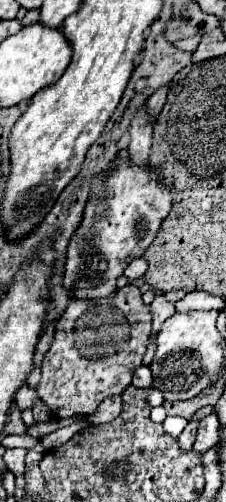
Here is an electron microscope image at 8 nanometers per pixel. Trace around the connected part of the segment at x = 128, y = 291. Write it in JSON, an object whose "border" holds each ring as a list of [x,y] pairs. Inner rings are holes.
{"border":[[[126,285],[122,289],[118,289],[112,297],[102,297],[102,299],[78,299],[72,301],[62,319],[56,325],[56,335],[54,341],[48,349],[48,353],[44,355],[42,361],[42,379],[38,383],[38,397],[50,407],[52,415],[56,419],[64,419],[64,417],[72,417],[76,413],[94,413],[98,409],[98,405],[104,401],[104,397],[110,395],[122,395],[124,389],[130,385],[130,379],[136,371],[136,367],[142,365],[142,357],[146,353],[148,347],[148,339],[150,339],[150,323],[152,323],[152,315],[150,315],[150,305],[146,305],[142,299],[142,291],[134,285]]]}

